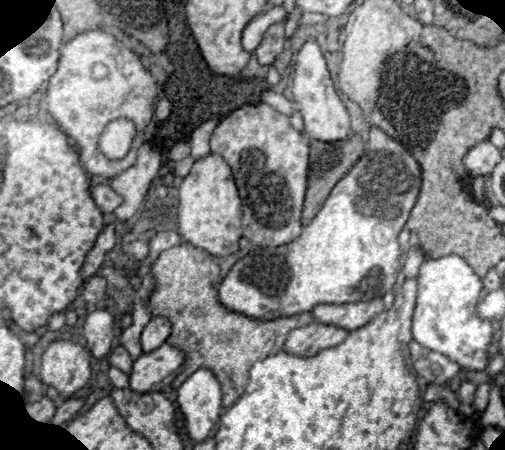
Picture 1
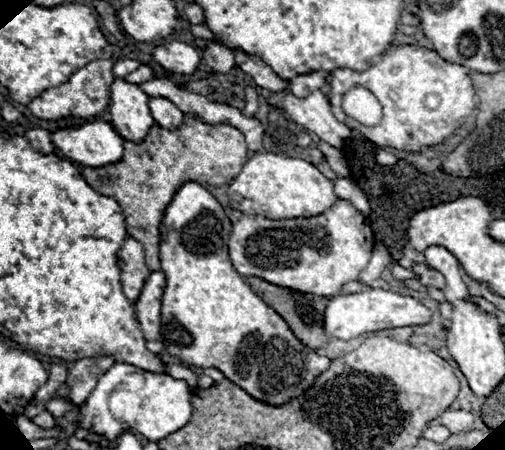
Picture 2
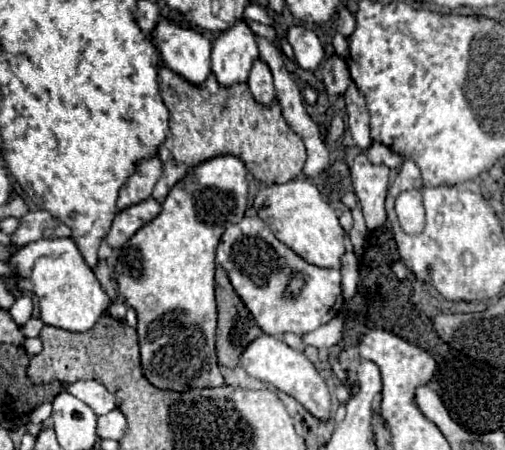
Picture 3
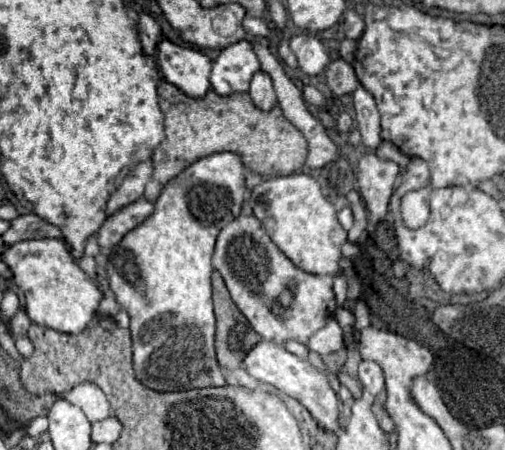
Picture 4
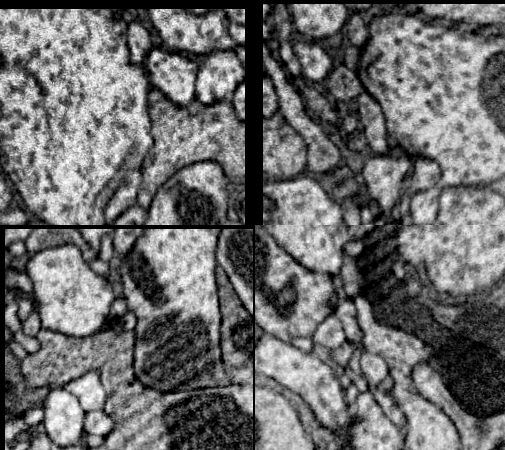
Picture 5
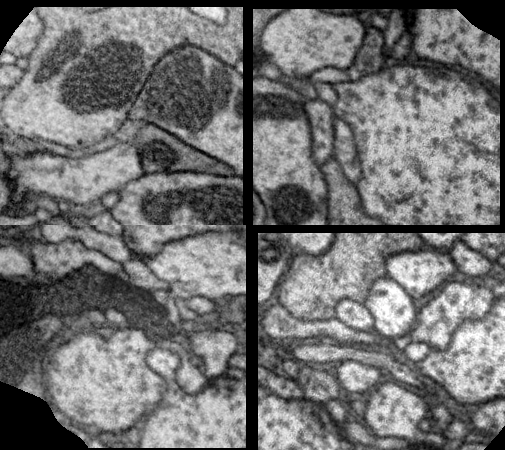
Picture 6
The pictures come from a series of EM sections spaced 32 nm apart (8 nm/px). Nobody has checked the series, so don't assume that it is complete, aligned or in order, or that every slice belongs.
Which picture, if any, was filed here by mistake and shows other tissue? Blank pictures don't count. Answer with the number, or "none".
none

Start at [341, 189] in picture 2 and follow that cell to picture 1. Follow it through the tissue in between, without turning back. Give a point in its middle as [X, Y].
[200, 136]

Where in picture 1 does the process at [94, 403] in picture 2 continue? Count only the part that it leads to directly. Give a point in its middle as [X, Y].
[444, 319]

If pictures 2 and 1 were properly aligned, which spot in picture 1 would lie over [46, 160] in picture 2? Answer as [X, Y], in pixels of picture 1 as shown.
[225, 440]

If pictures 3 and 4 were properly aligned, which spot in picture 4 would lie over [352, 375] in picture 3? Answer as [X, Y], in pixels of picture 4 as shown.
[354, 375]

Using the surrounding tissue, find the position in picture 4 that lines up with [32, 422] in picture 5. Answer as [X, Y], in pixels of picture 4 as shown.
[37, 433]

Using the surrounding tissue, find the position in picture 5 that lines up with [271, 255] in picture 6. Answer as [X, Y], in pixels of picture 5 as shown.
[268, 201]

